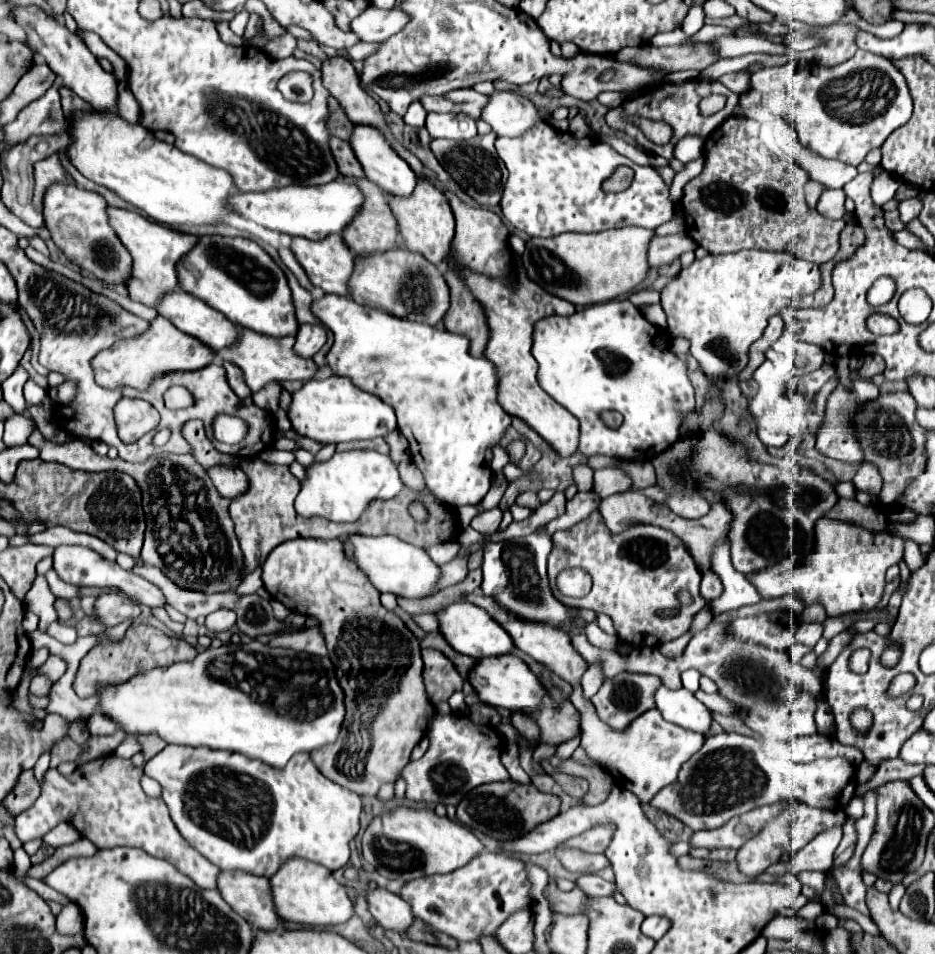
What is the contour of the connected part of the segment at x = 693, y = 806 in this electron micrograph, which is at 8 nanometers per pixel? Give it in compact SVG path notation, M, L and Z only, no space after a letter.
M720 733L708 737L704 747L682 765L678 779L660 789L650 803L700 831L718 829L736 815L778 801L800 801L810 807L842 811L854 797L856 785L856 767L846 757L812 763L770 759L756 739L740 733Z

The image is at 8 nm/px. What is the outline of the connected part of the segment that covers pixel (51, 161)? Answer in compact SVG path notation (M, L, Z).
M54 153L42 161L38 161L38 165L34 165L34 197L32 197L32 205L38 213L42 213L42 201L46 195L46 189L54 183L76 183L74 177L66 171L66 167L60 161L60 153Z

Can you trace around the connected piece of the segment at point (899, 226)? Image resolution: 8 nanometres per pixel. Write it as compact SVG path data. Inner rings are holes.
M898 209L884 212L885 225L890 231L902 231L904 223L900 220Z

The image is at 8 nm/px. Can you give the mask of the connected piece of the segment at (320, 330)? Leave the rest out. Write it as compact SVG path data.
M300 325L294 351L302 357L312 357L326 343L326 329L322 325Z

